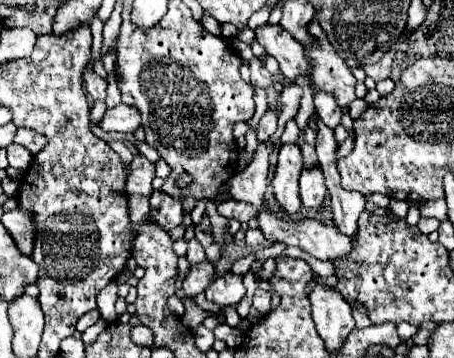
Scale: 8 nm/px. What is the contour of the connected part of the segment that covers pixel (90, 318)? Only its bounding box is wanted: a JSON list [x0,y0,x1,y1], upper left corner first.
[77,310,101,332]

